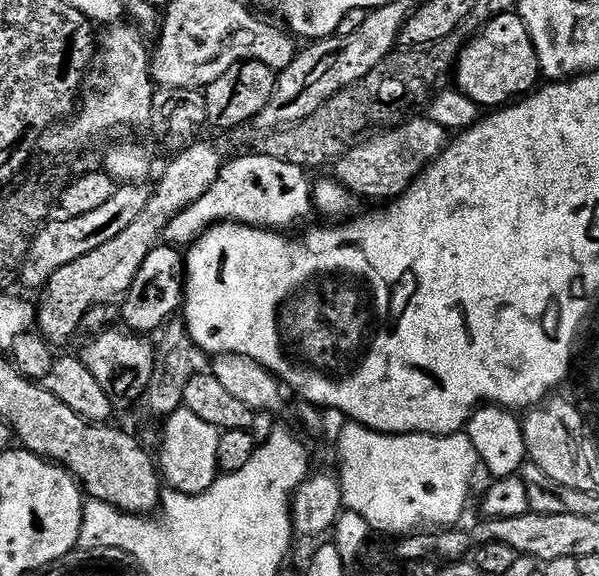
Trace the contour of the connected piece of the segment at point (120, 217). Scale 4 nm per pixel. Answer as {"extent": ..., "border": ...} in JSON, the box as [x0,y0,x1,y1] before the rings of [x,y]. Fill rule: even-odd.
{"extent":[22,182,153,289],"border":[[[124,182],[117,187],[114,198],[110,198],[110,202],[106,202],[106,206],[98,206],[98,210],[90,210],[90,214],[59,218],[60,220],[49,219],[37,231],[36,238],[32,241],[32,249],[28,251],[28,257],[24,260],[22,284],[24,280],[24,284],[28,288],[43,289],[49,278],[62,266],[82,258],[82,254],[90,254],[90,250],[98,250],[98,246],[106,246],[106,242],[118,238],[118,234],[122,234],[122,230],[126,230],[126,226],[135,222],[142,214],[142,210],[146,210],[153,194],[153,189],[147,188],[148,186],[144,182]]]}

